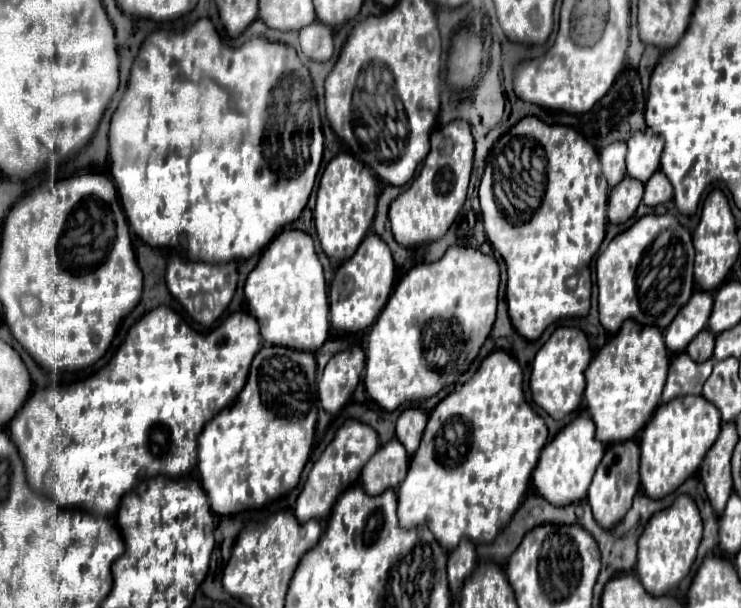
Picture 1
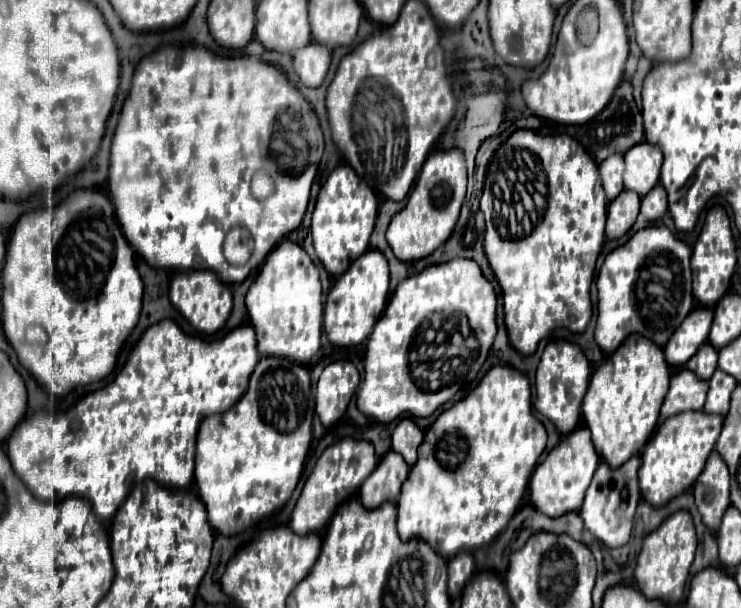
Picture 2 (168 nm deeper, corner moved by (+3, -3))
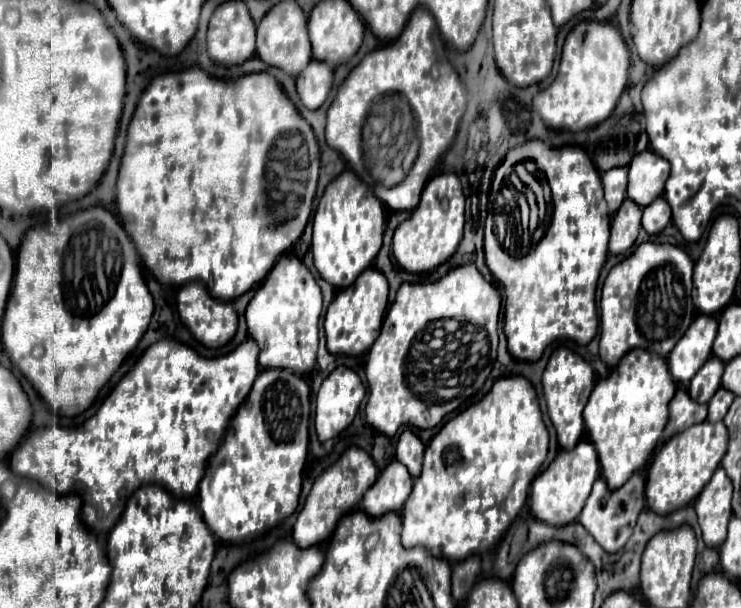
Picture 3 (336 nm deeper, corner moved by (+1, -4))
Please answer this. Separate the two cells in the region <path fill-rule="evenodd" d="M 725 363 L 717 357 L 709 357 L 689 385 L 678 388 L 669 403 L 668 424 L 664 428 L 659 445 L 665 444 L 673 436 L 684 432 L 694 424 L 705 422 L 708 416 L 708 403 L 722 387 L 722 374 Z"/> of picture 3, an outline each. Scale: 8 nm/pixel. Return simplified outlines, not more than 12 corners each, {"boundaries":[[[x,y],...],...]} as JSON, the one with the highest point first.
{"boundaries":[[[709,357],[685,389],[699,404],[722,387],[725,363]],[[685,388],[670,400],[668,424],[659,445],[705,422],[708,405]]]}

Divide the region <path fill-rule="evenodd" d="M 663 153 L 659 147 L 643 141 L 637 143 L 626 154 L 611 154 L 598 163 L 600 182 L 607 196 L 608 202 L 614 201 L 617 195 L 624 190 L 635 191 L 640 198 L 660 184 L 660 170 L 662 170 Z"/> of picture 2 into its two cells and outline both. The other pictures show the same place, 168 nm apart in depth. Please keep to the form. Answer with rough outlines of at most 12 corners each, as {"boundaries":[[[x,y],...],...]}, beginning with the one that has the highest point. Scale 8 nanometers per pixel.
{"boundaries":[[[643,141],[624,154],[624,190],[660,184],[663,153]],[[624,154],[598,163],[608,202],[624,191]]]}

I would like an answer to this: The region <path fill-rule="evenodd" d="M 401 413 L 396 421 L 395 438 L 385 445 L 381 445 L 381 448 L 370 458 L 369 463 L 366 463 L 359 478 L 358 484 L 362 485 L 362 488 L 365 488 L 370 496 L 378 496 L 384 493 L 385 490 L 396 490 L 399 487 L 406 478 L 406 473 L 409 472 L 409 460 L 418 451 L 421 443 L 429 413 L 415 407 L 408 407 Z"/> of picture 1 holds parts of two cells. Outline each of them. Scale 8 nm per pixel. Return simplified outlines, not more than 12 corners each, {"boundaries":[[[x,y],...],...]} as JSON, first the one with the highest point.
{"boundaries":[[[408,407],[396,421],[395,438],[408,457],[418,451],[429,413]],[[393,438],[374,453],[358,484],[370,496],[397,489],[409,472]]]}

